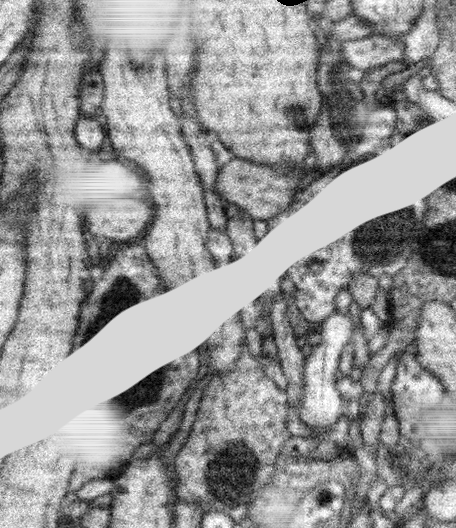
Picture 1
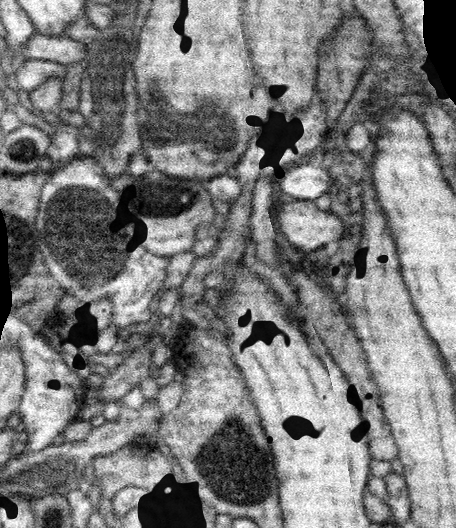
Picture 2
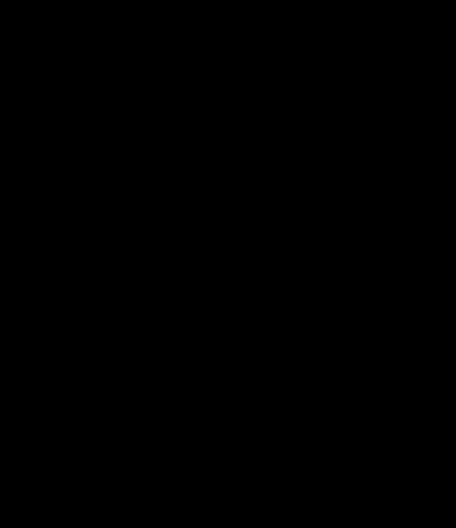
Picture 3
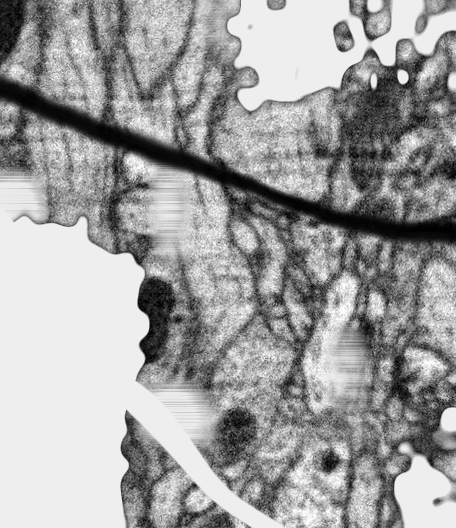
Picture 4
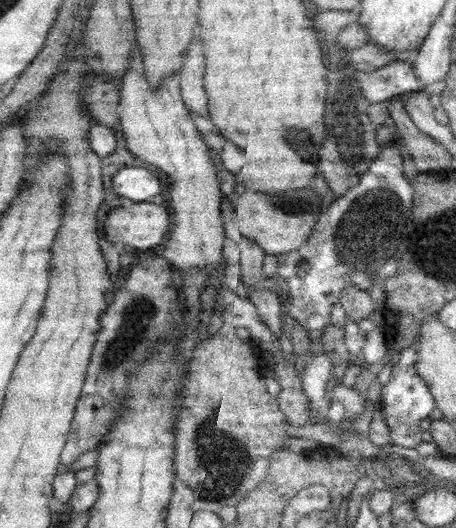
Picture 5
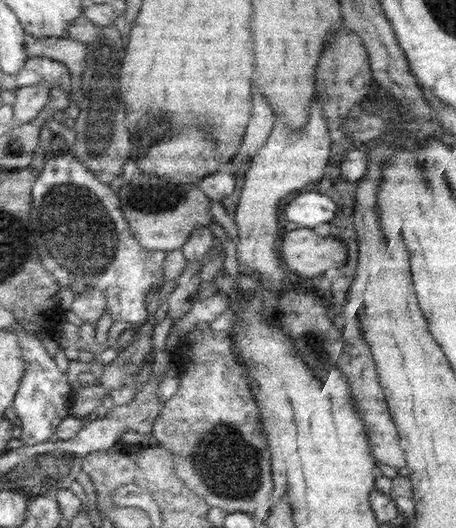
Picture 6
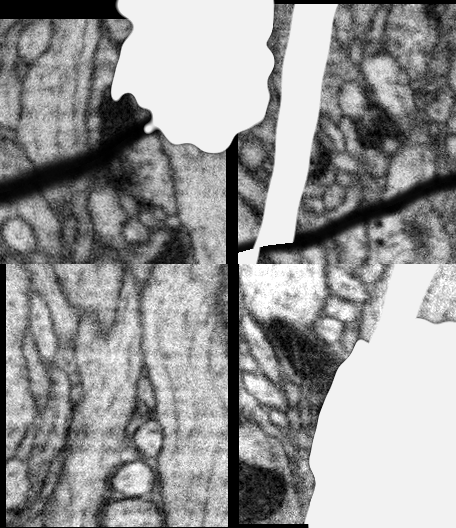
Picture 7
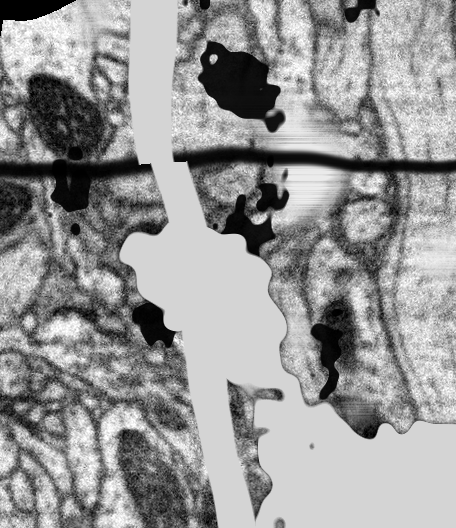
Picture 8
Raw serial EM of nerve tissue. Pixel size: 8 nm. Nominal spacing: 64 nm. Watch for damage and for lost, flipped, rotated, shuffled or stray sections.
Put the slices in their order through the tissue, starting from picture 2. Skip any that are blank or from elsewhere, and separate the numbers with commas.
2, 6, 5, 1, 4, 7, 8

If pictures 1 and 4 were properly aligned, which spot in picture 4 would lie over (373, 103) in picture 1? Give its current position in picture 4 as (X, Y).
(391, 129)

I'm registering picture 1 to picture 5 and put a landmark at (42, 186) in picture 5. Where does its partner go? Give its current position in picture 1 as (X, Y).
(25, 179)

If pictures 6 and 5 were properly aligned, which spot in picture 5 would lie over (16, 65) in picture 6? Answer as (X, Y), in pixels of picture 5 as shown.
(431, 68)

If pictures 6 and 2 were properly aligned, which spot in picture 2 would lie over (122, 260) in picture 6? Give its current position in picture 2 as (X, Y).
(130, 263)

